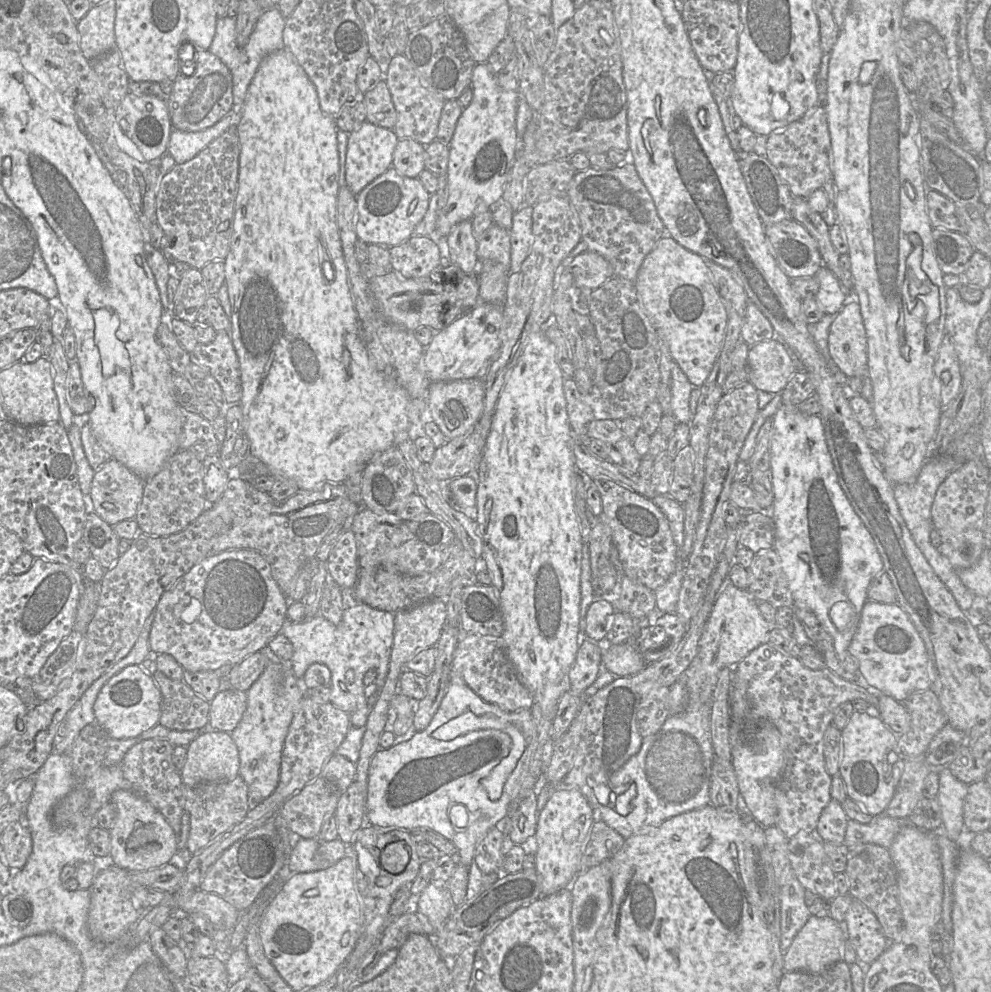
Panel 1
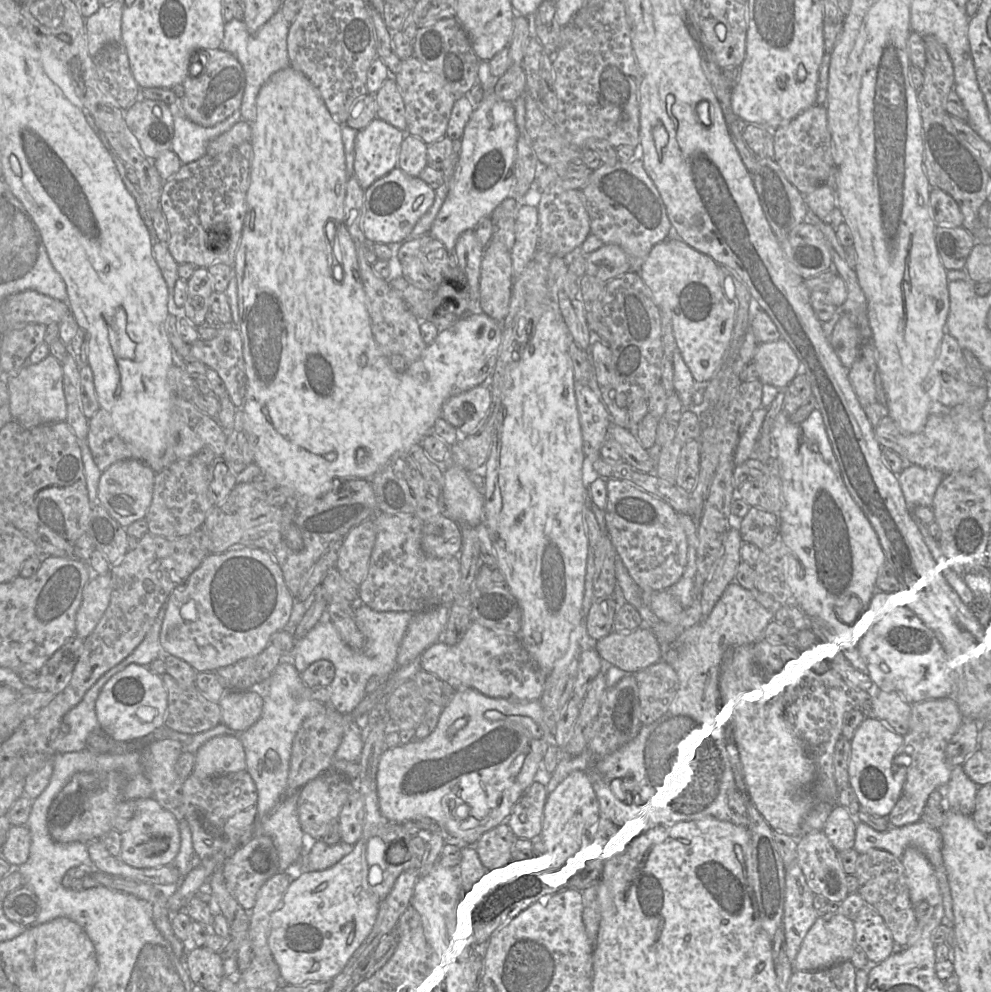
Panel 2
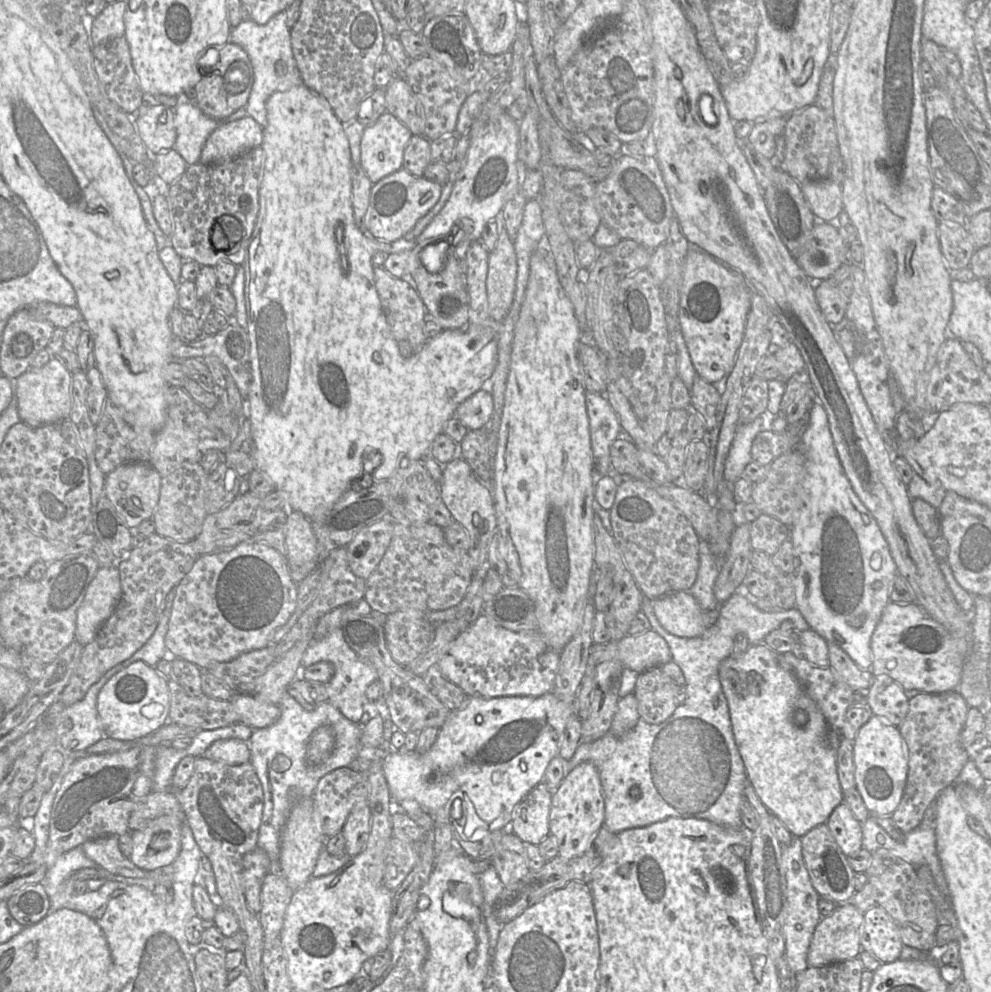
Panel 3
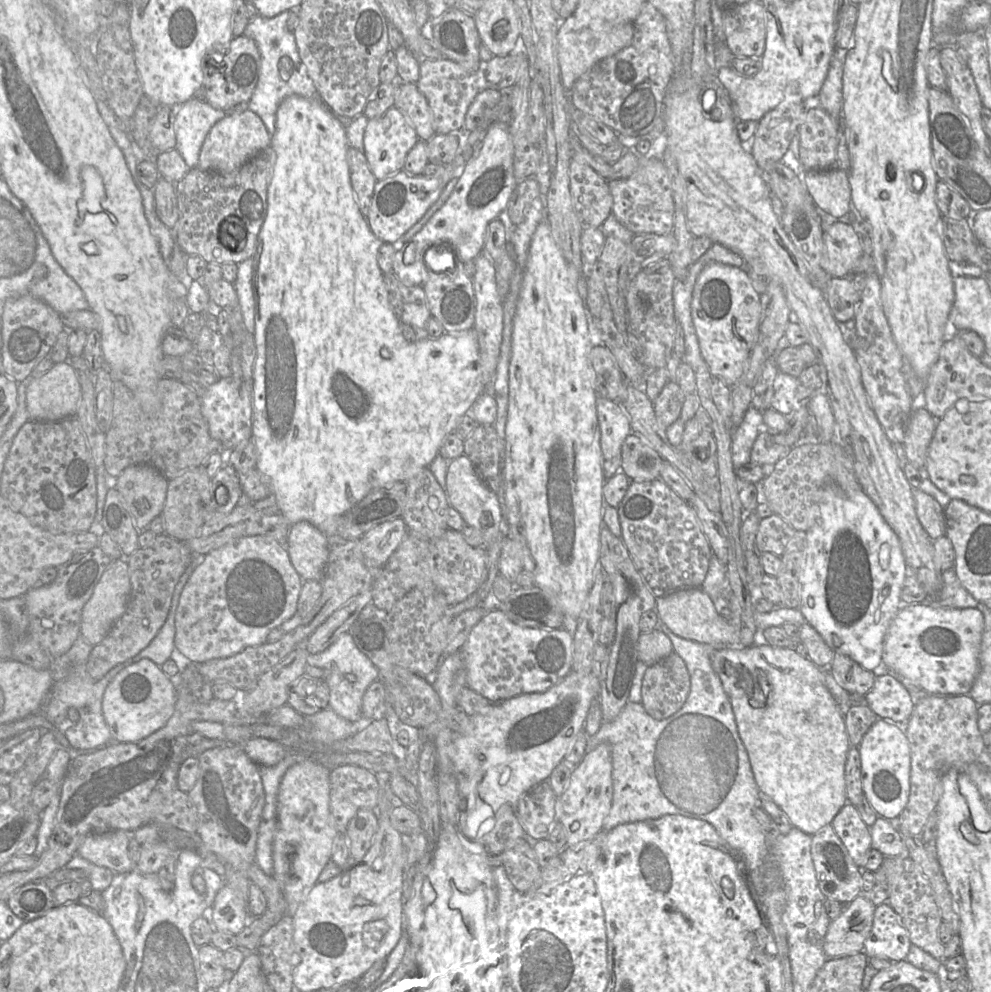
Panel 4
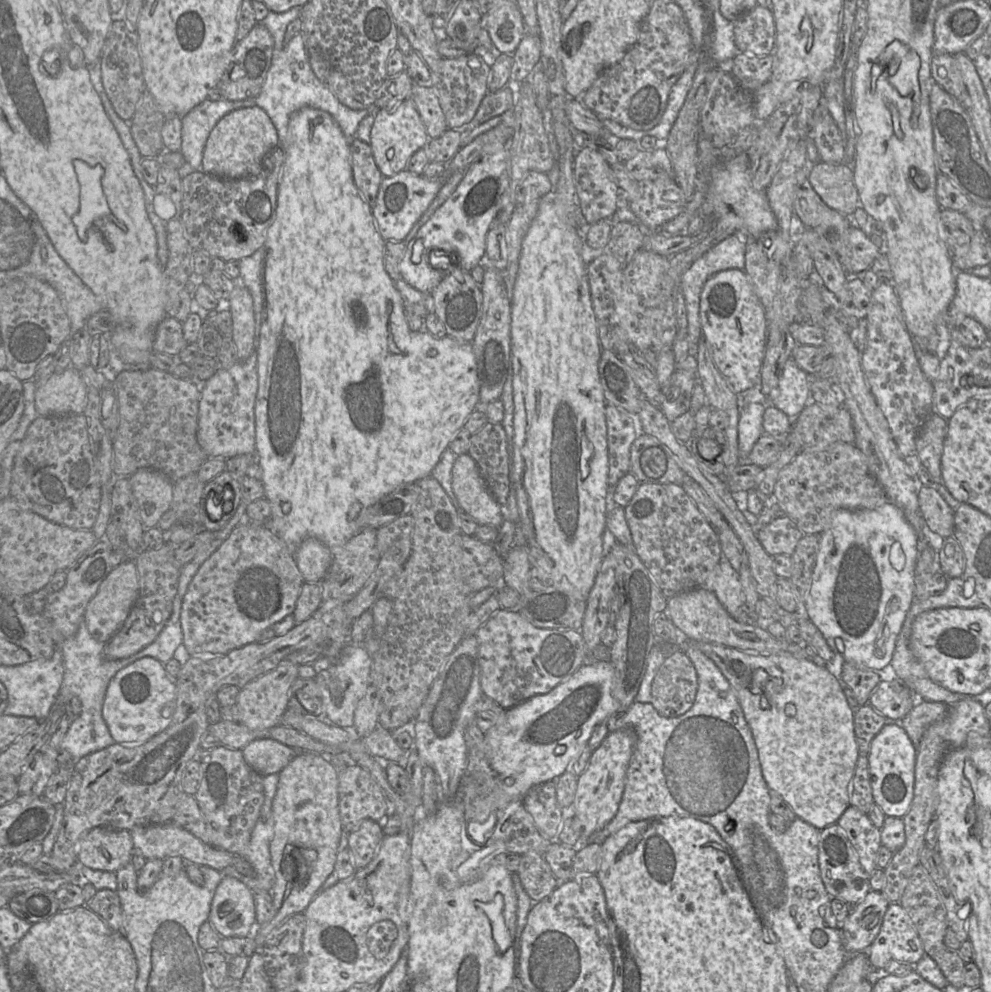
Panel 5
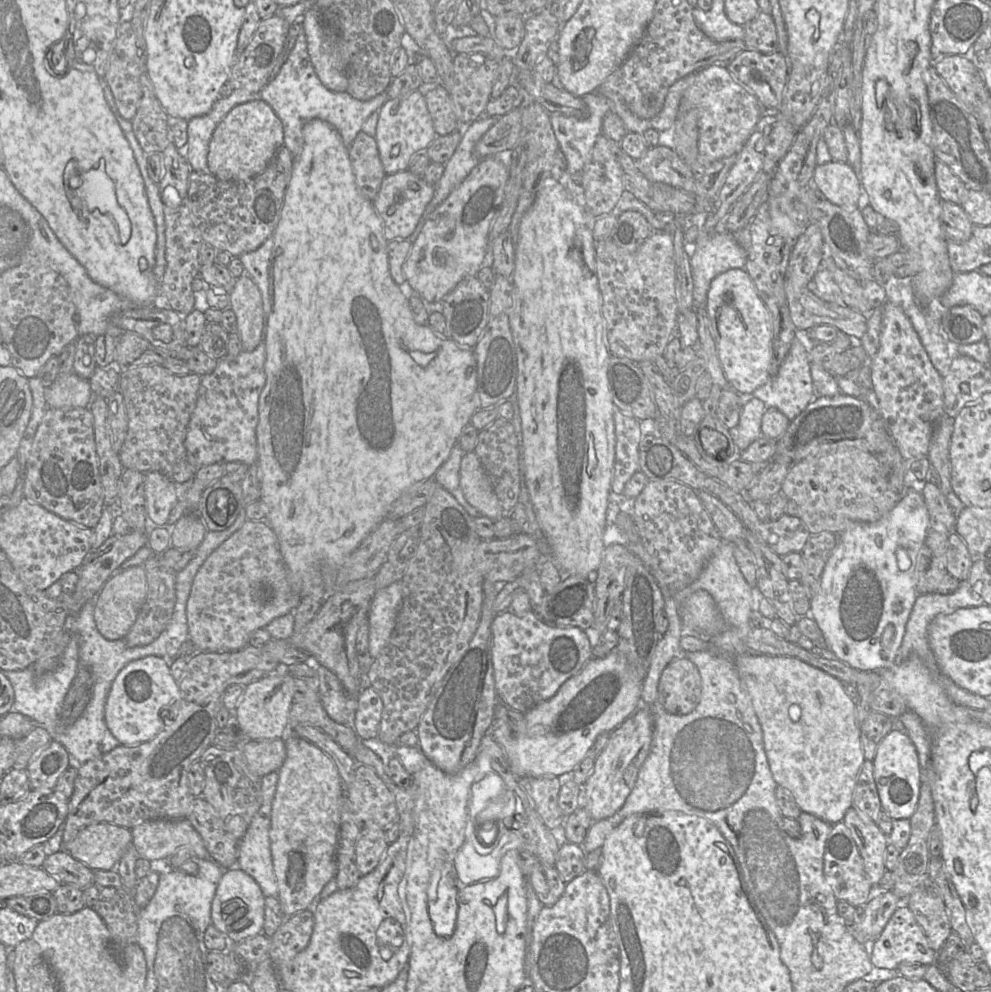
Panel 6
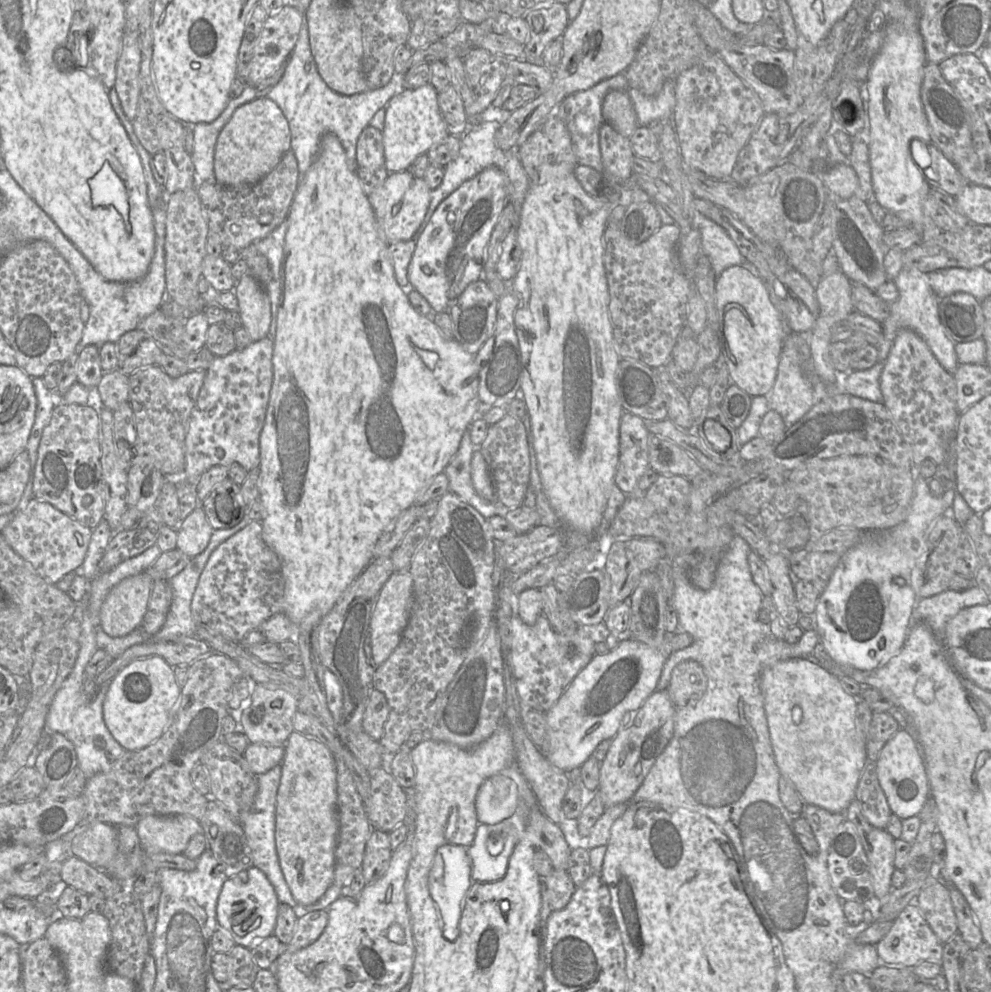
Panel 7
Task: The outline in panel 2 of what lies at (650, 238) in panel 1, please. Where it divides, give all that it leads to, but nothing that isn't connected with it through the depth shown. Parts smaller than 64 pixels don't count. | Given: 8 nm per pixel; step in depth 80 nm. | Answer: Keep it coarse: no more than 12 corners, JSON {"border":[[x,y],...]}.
{"border":[[638,156],[594,169],[591,234],[639,271],[669,238],[666,207]]}

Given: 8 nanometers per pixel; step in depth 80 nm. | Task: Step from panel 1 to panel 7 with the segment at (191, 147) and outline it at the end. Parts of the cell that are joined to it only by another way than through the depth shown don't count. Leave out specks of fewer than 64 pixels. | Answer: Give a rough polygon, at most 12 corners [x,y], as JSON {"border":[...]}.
{"border":[[255,88],[229,99],[210,123],[192,126],[191,160],[197,181],[214,179],[218,135]]}

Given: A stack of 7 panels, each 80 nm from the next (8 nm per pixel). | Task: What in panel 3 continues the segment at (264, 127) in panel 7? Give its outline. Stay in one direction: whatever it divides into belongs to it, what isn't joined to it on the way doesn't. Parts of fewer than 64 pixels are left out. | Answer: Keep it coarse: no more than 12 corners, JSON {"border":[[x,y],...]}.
{"border":[[250,116],[207,138],[202,164],[261,146],[263,128]]}

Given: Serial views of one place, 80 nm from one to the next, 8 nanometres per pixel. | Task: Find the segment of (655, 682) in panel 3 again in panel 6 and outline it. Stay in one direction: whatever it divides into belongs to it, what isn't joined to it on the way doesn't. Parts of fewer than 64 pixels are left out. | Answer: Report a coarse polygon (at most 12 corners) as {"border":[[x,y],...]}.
{"border":[[686,657],[662,671],[655,701],[675,715],[692,712],[702,681]]}

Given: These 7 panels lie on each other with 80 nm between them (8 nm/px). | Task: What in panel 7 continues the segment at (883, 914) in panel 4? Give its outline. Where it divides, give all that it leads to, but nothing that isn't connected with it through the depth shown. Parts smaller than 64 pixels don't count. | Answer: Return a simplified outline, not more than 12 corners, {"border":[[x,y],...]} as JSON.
{"border":[[910,902],[876,944],[884,964],[941,965],[939,941]]}

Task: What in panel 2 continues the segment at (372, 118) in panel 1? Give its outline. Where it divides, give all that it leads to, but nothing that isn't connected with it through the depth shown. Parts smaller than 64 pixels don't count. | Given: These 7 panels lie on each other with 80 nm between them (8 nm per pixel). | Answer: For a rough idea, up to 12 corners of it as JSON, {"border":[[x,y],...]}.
{"border":[[394,77],[374,97],[377,118],[406,133],[404,102]]}

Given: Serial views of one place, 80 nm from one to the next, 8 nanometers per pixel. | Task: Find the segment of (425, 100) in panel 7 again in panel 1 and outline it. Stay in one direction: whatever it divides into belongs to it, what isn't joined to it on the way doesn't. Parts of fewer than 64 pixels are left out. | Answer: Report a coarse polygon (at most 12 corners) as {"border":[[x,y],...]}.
{"border":[[393,129],[349,133],[346,185],[356,196],[392,167]]}

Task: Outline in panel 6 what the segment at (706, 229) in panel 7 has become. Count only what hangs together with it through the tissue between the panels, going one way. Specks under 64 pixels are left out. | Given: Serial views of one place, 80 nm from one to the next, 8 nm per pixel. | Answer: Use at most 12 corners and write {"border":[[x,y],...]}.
{"border":[[703,232],[689,256],[693,300],[707,302],[712,280],[745,269],[747,252],[732,233]]}

